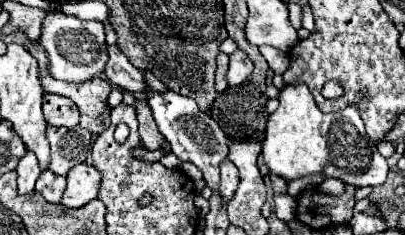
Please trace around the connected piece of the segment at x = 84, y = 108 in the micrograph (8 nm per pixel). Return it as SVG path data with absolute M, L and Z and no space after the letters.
M25 38L25 50L31 52L37 62L39 62L39 80L41 80L41 86L45 92L57 92L61 96L67 96L71 98L77 108L79 108L79 114L81 114L81 120L79 120L79 126L89 130L91 134L101 134L109 124L111 124L111 108L107 104L107 96L111 92L111 84L103 78L93 78L93 80L87 80L87 82L65 82L65 80L55 80L51 74L49 74L49 56L45 52L45 48L41 46L39 40L31 40L31 38Z

